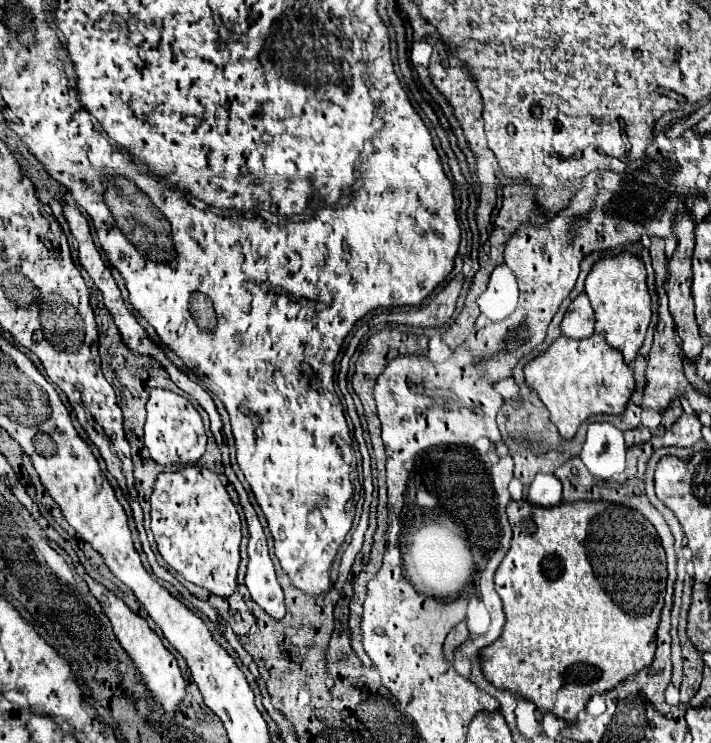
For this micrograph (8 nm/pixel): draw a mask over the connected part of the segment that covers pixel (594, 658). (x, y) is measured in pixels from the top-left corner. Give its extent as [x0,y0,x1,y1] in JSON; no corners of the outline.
[482,498,668,722]

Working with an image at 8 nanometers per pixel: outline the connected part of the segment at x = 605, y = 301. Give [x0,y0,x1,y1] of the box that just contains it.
[586,252,652,364]

